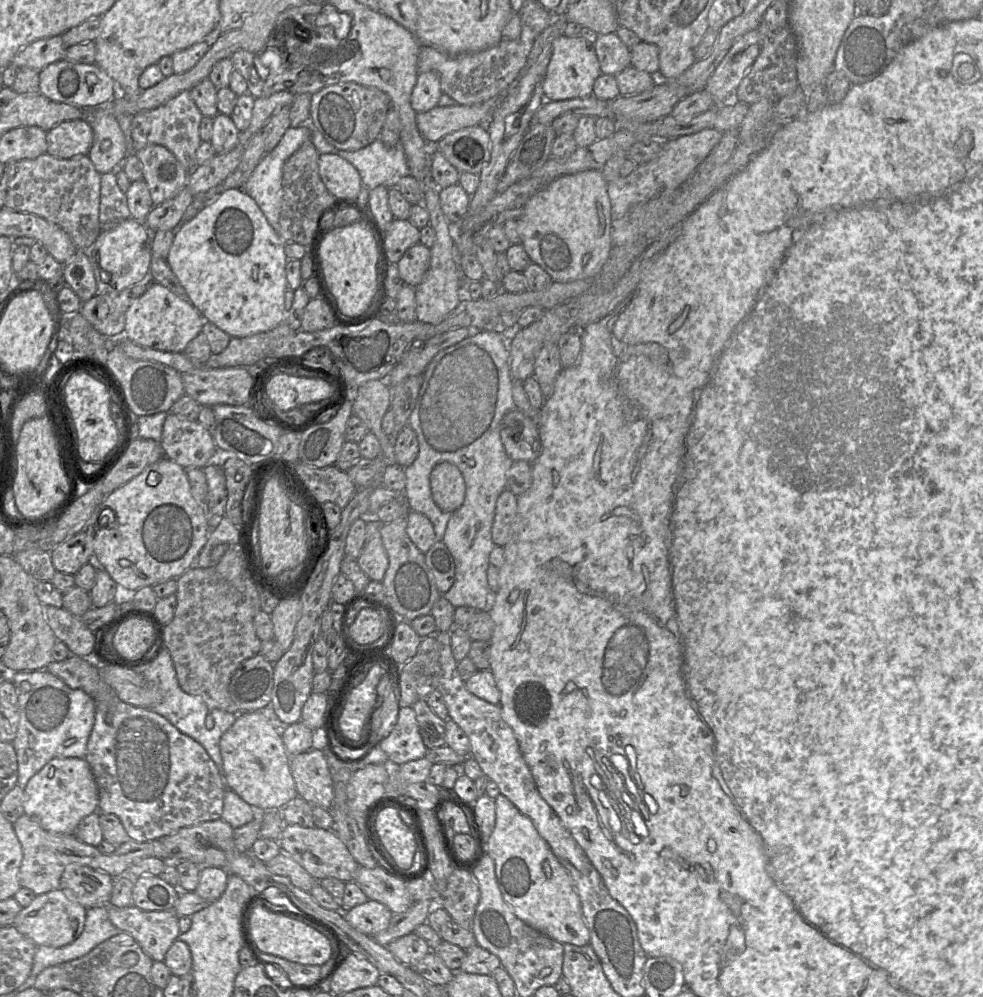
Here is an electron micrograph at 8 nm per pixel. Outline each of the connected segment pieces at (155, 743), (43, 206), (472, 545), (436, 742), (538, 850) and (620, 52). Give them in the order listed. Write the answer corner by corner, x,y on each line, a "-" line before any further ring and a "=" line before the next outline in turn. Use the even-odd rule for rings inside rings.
70,655
63,661
52,661
46,669
58,676
64,683
73,689
81,689
86,692
95,702
95,721
87,742
85,760
89,763
93,772
97,788
98,788
98,812
115,814
122,822
124,829
129,837
136,842
146,842
159,839
176,833
179,829
187,826
193,826
206,821
218,820
221,818
224,793
226,786
224,784
224,776
220,774
215,762
209,756
205,748
190,736
180,732
165,717
157,714
151,709
134,706
123,701
115,692
115,690
107,684
99,675
98,665
91,658
83,658
77,655
=
47,153
34,159
5,164
7,192
5,207
15,212
31,213
62,228
78,251
88,251
100,234
100,178
87,155
59,159
=
483,330
472,334
459,343
437,353
423,373
423,383
416,406
410,416
409,425
419,442
416,460
405,469
406,486
404,496
411,511
425,515
432,522
436,541
445,543
455,564
455,581
443,594
455,608
469,606
483,611
491,601
491,589
487,580
489,556
496,546
492,541
491,529
495,516
496,501
507,488
507,471
513,464
503,445
500,426
504,415
514,410
513,376
510,364
510,346
503,334
-
450,462
461,471
466,484
465,500
453,514
442,511
434,502
430,486
430,474
435,465
=
426,700
417,701
412,708
426,748
434,749
446,745
446,722
433,712
=
499,794
494,803
495,827
486,841
486,849
487,854
494,860
498,886
505,902
521,921
562,944
570,943
576,946
590,944
590,932
583,917
580,898
567,870
539,835
532,821
509,799
=
616,33
598,34
594,48
602,73
615,76
631,65
630,49

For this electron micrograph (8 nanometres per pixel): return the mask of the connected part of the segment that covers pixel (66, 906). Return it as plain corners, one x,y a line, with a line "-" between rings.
55,889
36,895
28,906
21,909
13,926
37,946
63,947
72,943
83,932
86,910
80,903
68,899
62,889

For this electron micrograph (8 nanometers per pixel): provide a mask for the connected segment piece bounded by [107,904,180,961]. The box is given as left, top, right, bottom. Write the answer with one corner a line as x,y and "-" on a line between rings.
110,904
107,905
107,911
113,925
130,934
153,961
163,961
168,949
180,935
179,917
174,911
144,911
134,905
115,907

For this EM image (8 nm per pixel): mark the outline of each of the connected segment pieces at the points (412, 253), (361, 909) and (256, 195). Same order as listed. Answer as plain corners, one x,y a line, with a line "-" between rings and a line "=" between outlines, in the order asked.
421,243
407,249
396,264
404,283
417,287
423,281
430,267
430,260
430,248
=
370,899
344,912
345,919
352,927
371,937
389,926
392,915
384,904
=
307,124
298,127
290,126
282,136
277,146
266,153
253,172
247,178
242,190
246,192
259,206
269,224
279,234
279,217
282,206
282,174
286,160
296,152
307,140
311,140
311,126

